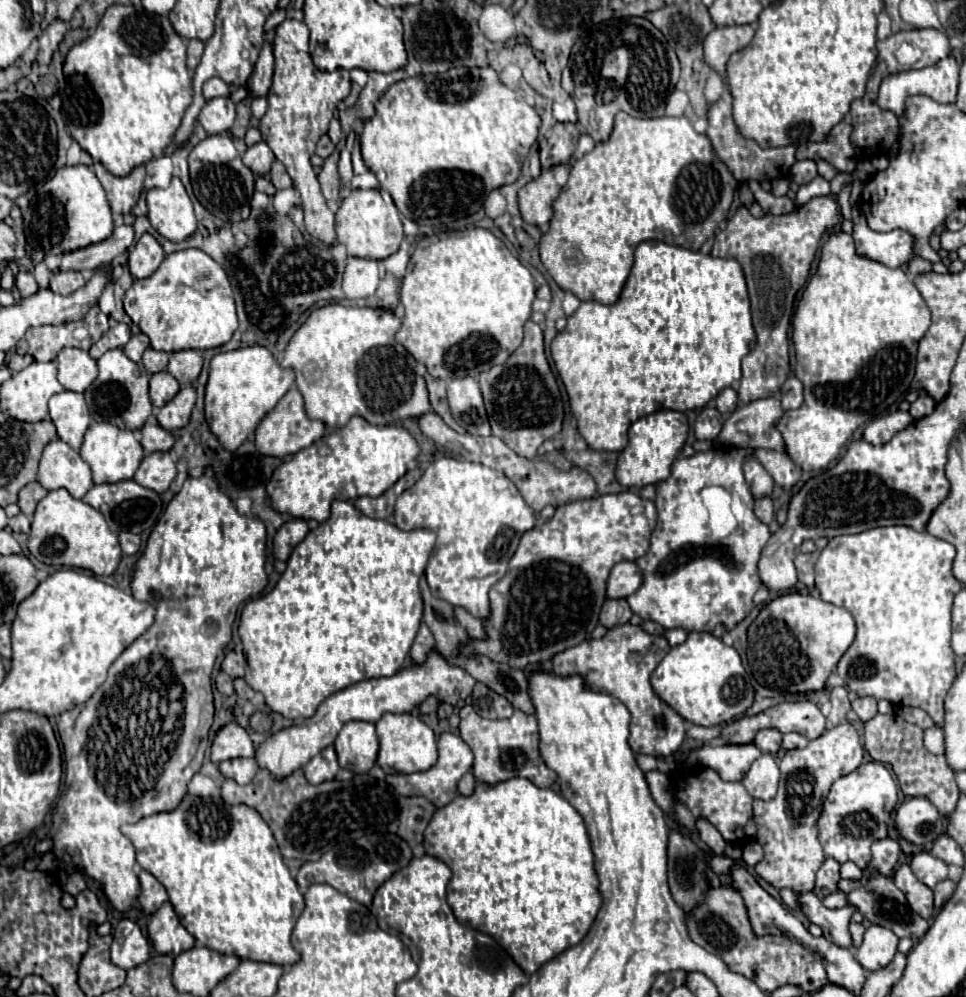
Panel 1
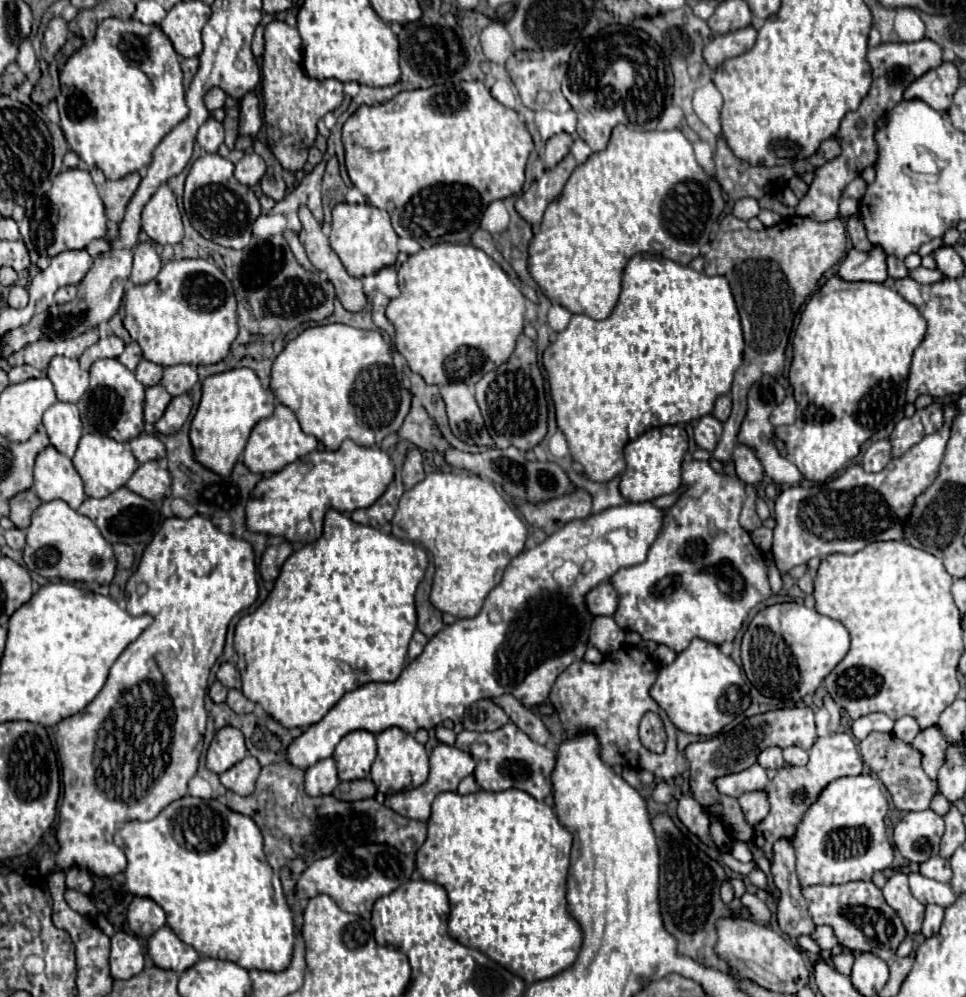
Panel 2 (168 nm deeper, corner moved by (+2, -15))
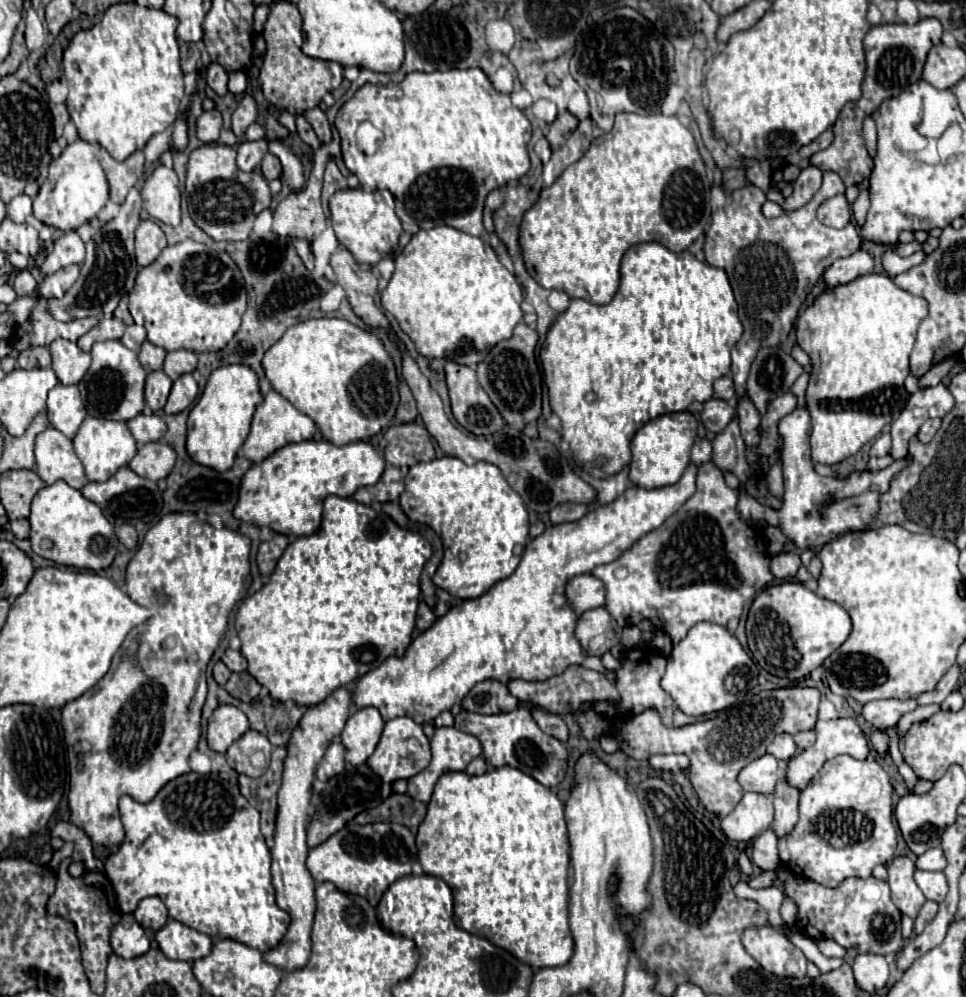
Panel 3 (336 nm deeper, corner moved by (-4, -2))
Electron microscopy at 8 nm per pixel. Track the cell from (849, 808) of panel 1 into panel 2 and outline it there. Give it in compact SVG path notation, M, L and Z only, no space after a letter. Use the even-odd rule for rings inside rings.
M873 774L833 780L803 816L793 840L801 886L871 880L873 872L885 870L893 862L893 846L885 836L883 822L887 810L889 802L883 794L883 784Z

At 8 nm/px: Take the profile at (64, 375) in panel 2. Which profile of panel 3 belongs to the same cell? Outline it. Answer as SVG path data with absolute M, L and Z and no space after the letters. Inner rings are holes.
M57 337L49 345L49 351L51 351L51 357L53 357L53 371L55 371L57 379L63 385L79 383L81 377L85 375L85 371L89 369L91 355L81 351L77 347L77 343L61 339L61 337Z

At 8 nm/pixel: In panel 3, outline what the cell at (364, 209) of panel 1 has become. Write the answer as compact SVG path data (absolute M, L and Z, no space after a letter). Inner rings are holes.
M343 189L329 199L331 225L339 243L351 251L355 261L377 265L385 253L391 253L401 235L401 221L395 215L395 201L389 191L367 193L363 189Z

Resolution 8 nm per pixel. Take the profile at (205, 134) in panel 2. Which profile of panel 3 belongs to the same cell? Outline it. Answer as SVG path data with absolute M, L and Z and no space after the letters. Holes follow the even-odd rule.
M217 109L213 111L205 111L201 113L201 117L197 119L197 127L195 127L195 135L201 143L215 143L219 139L219 131L223 127L221 121L221 113Z

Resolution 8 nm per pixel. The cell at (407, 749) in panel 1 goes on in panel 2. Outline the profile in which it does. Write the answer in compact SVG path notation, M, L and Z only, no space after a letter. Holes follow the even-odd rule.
M387 728L377 736L377 758L371 768L371 780L375 782L377 790L387 792L399 792L399 790L411 790L421 784L425 784L429 776L429 756L423 744L419 744L413 734L403 732L401 728Z

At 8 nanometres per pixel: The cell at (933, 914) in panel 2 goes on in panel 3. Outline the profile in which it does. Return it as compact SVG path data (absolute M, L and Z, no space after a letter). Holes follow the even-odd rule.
M927 901L927 903L921 907L921 911L919 911L917 919L915 919L915 933L919 935L919 933L925 929L925 925L927 925L935 915L937 915L937 903L935 903L935 901Z

